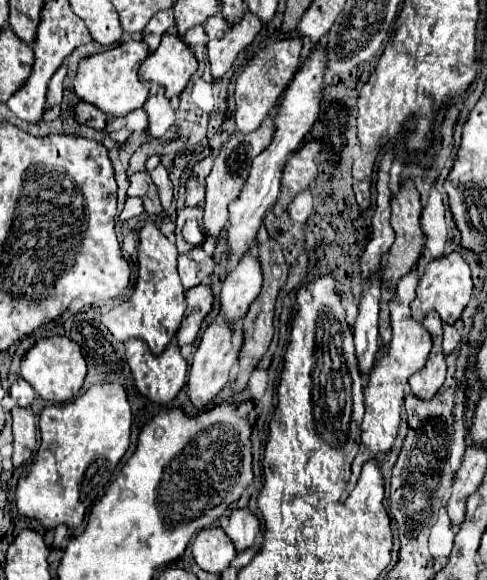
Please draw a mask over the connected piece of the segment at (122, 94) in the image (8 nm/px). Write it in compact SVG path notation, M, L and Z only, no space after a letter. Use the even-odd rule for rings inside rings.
M127 41L109 51L81 59L79 71L73 81L77 97L85 103L95 105L99 111L103 111L109 117L125 117L127 113L143 107L143 103L149 97L151 85L145 85L145 81L139 79L139 67L143 65L147 55L149 53L145 49L145 43Z

